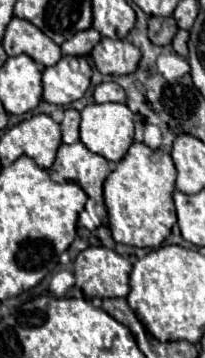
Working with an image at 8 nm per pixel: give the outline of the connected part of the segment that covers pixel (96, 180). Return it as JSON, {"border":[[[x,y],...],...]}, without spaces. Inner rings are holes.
{"border":[[[81,142],[77,144],[64,144],[62,143],[57,150],[57,158],[49,170],[51,178],[55,182],[63,182],[63,180],[71,180],[75,184],[79,184],[85,192],[87,192],[88,200],[85,204],[83,212],[79,214],[78,224],[88,230],[95,230],[97,226],[103,224],[103,220],[107,218],[107,210],[105,210],[105,203],[103,197],[103,184],[106,177],[111,172],[109,162],[99,156],[99,154],[93,154],[91,150],[87,150]]]}

